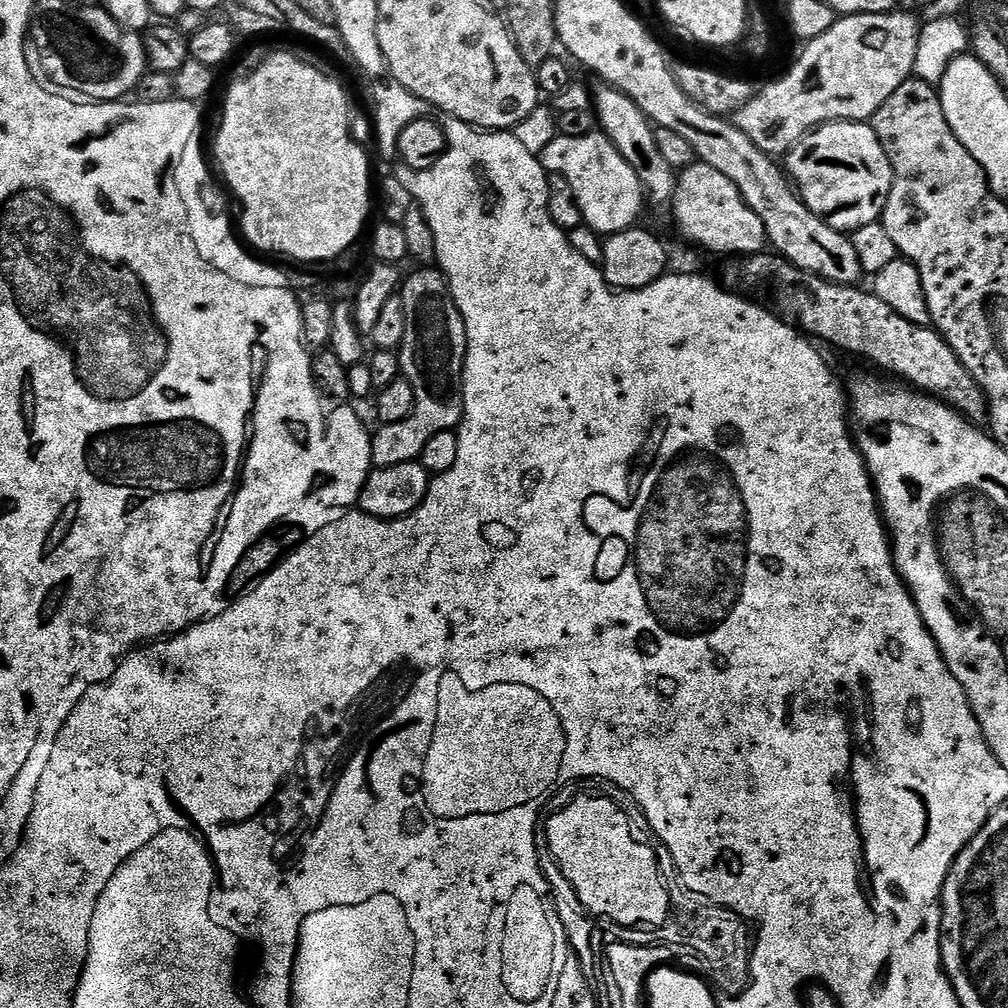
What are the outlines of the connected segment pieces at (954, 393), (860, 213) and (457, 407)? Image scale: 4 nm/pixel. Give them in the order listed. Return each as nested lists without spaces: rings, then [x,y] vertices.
[[[768,250],[758,252],[755,256],[736,258],[725,264],[728,265],[724,268],[723,287],[737,294],[752,294],[748,292],[763,284],[776,284],[776,292],[780,297],[775,307],[801,333],[817,341],[825,340],[852,356],[861,356],[877,364],[884,372],[893,372],[897,381],[942,401],[967,420],[987,421],[988,403],[983,390],[978,382],[974,382],[974,378],[970,378],[970,370],[958,362],[958,354],[950,350],[940,333],[931,326],[918,326],[902,318],[902,314],[886,306],[886,302],[882,302],[882,298],[878,298],[875,292],[863,292],[860,286],[824,280]]]
[[[838,120],[834,124],[821,124],[813,132],[800,139],[786,154],[786,172],[804,205],[826,226],[851,234],[862,226],[877,223],[883,217],[884,207],[892,189],[892,167],[890,158],[878,142],[871,123],[854,120]]]
[[[424,266],[412,277],[403,281],[398,293],[405,308],[406,332],[398,349],[400,371],[403,379],[414,386],[414,410],[410,418],[393,424],[380,424],[372,437],[372,463],[377,468],[386,466],[402,466],[402,462],[419,460],[426,442],[434,438],[434,434],[451,432],[459,429],[460,421],[464,419],[464,359],[468,353],[466,326],[458,306],[452,301],[448,292],[448,282],[443,272],[432,266]]]

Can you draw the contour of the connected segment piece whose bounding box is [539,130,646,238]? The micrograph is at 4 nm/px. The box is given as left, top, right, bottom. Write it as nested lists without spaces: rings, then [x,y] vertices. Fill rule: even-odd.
[[[597,130],[582,138],[556,135],[545,149],[540,150],[539,160],[543,170],[553,176],[566,178],[584,223],[600,237],[607,238],[633,227],[646,205],[646,193],[638,174],[634,174],[630,162],[618,154],[618,146]]]

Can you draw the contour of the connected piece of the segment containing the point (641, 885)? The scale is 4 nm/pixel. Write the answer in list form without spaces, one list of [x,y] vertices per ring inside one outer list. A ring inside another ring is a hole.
[[[584,800],[584,804],[568,808],[564,816],[556,816],[556,820],[552,820],[552,848],[556,848],[556,856],[560,856],[564,872],[572,876],[572,884],[576,884],[580,896],[584,896],[584,904],[588,904],[588,908],[608,912],[608,916],[616,916],[616,920],[624,920],[624,924],[660,924],[660,920],[664,920],[668,900],[664,897],[664,888],[660,888],[660,876],[656,876],[652,852],[648,852],[648,848],[640,848],[640,844],[628,836],[628,824],[624,824],[624,816],[620,816],[612,804],[604,804],[604,800]]]

